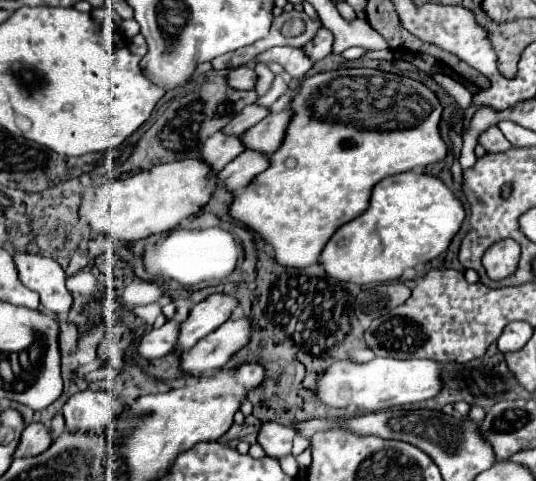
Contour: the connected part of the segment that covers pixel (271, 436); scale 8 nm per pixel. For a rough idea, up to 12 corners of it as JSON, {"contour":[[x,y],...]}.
{"contour":[[265,423],[257,441],[273,459],[291,455],[295,431]]}

